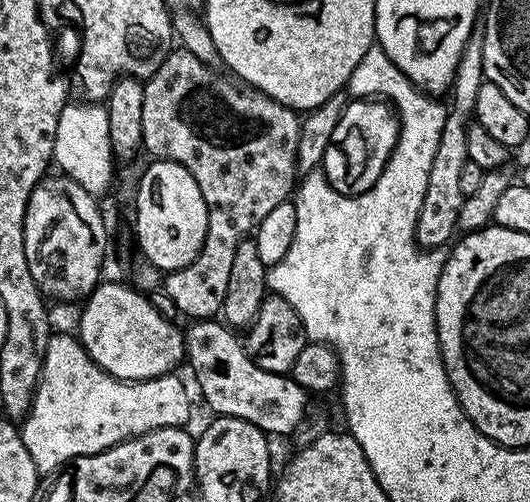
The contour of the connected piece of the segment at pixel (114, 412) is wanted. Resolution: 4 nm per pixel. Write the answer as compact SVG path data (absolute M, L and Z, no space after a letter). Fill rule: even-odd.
M51 333L42 361L38 391L34 393L30 413L20 426L24 448L28 448L28 456L32 456L32 464L36 464L39 475L53 475L58 467L65 467L85 454L106 450L126 438L135 438L165 426L185 427L190 418L190 394L178 376L171 372L158 378L145 378L143 382L124 382L101 370L73 333Z

